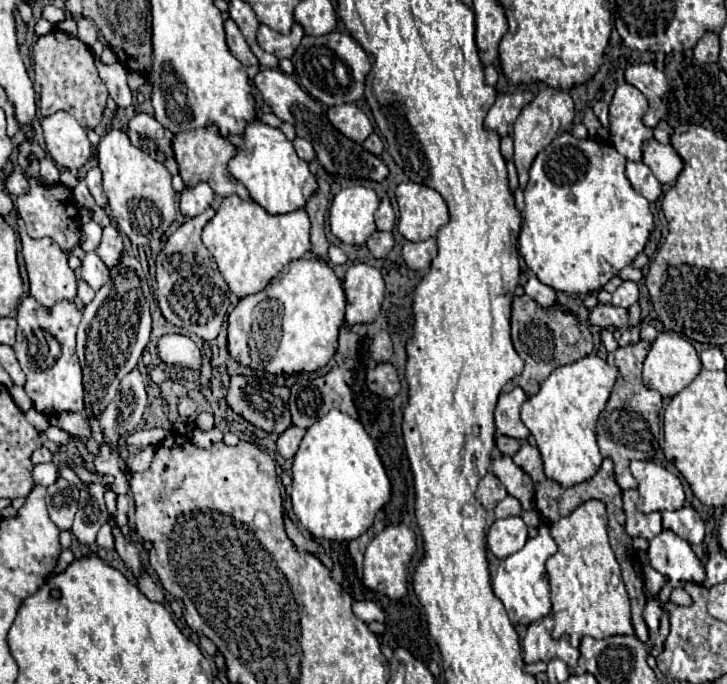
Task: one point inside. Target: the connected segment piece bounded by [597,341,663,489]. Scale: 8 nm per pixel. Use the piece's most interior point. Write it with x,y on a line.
627,429

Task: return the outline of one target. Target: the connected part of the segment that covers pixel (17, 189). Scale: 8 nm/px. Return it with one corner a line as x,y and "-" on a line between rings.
13,173
9,179
7,179
7,183
5,183
5,187
7,187
7,191
11,193
11,195
23,195
23,193
27,193
27,189
29,189
29,181
21,175
21,173

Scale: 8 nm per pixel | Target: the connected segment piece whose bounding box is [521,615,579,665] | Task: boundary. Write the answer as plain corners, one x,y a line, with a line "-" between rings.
551,615
541,617
539,621
533,621
529,625
527,637
521,643
525,663
535,663
535,661
547,663
551,659
559,658
568,665
575,650
579,649
573,648
565,638
553,639
551,629
553,629

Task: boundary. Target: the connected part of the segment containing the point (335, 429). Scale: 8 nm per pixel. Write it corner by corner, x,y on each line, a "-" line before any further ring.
331,409
325,417
315,421
311,429
307,429
291,467
293,477
293,511
299,519
299,523
313,535
329,541
349,541
363,535
371,523
375,513
389,501
391,497
391,485
387,479
387,473
383,469
383,463
377,455
373,439
367,435
363,425
349,417
347,413
339,409

